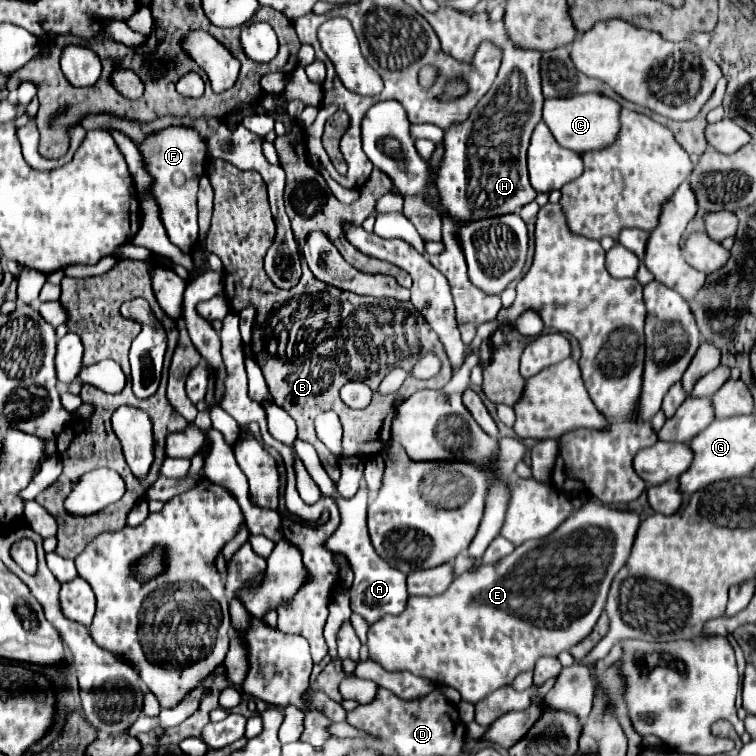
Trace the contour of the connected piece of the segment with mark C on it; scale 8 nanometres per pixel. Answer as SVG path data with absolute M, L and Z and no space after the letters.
M574 94L570 98L548 98L544 100L542 112L542 120L550 128L552 136L560 142L560 146L570 148L578 154L612 144L620 128L620 104L602 94Z

